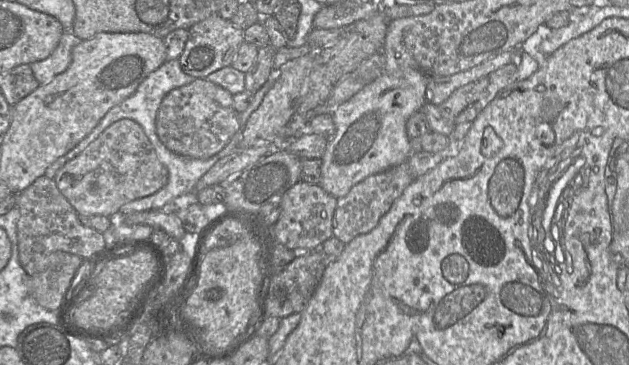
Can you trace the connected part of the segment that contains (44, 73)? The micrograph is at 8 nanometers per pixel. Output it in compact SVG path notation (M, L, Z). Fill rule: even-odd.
M65 31L55 50L44 60L30 64L40 85L45 85L64 72L72 61L72 50L82 40L71 31Z

